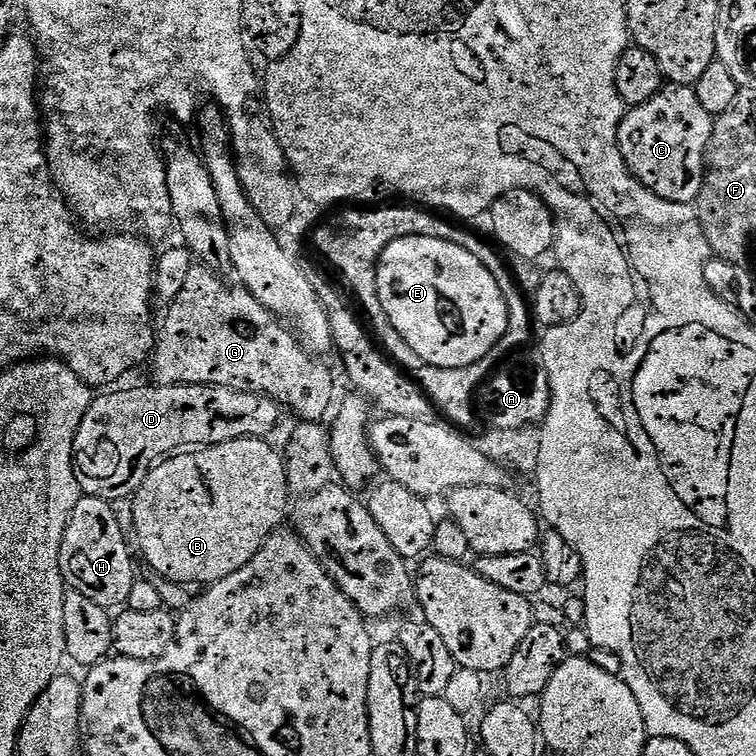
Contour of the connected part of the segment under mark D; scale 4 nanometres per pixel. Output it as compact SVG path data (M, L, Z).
M162 384L151 386L152 388L128 388L125 392L112 392L109 396L97 395L92 404L85 410L85 416L81 418L79 430L73 438L72 456L72 477L79 490L85 496L102 496L112 498L119 488L124 488L128 483L133 483L132 475L136 472L136 467L143 460L155 461L157 458L167 457L169 454L179 453L181 450L195 450L210 444L221 444L222 442L234 442L235 440L247 440L249 438L268 438L268 435L276 428L276 423L280 420L281 405L273 403L272 400L262 396L255 396L252 392L235 392L232 388L210 388L206 384Z

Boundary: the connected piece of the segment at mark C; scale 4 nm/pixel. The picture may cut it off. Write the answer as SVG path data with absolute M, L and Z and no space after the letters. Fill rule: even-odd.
M658 94L644 104L629 107L628 112L614 128L614 148L629 176L634 177L643 188L649 188L654 195L675 204L691 205L700 192L701 178L697 174L697 160L700 159L701 138L700 118L688 109L687 103L679 103L673 94Z

